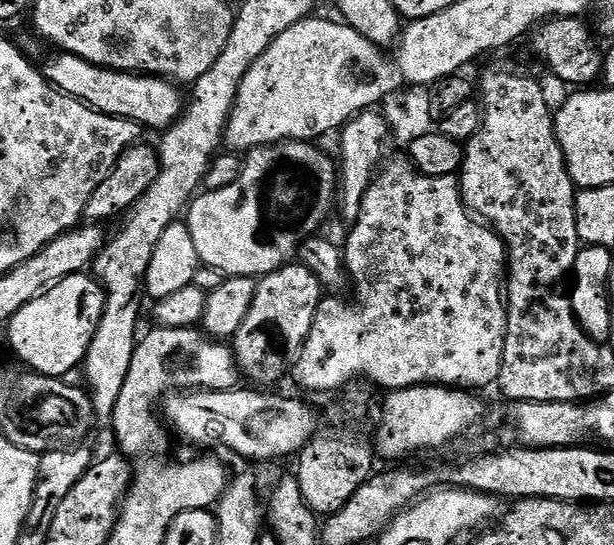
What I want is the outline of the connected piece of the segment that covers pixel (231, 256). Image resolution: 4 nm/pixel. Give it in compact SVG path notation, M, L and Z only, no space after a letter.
M283 140L280 144L265 144L259 148L252 148L249 152L245 153L242 169L240 170L240 178L236 178L236 182L232 182L232 186L224 186L215 192L206 190L193 197L192 203L188 208L188 216L190 212L188 227L192 234L192 242L196 242L199 261L205 267L215 268L216 270L225 272L227 277L253 276L255 278L261 278L282 267L283 264L291 263L299 255L301 244L310 236L323 231L322 223L325 222L326 215L330 212L330 195L333 192L335 195L336 192L336 178L334 182L334 172L330 169L330 160L317 148L318 146L317 143L304 140Z

